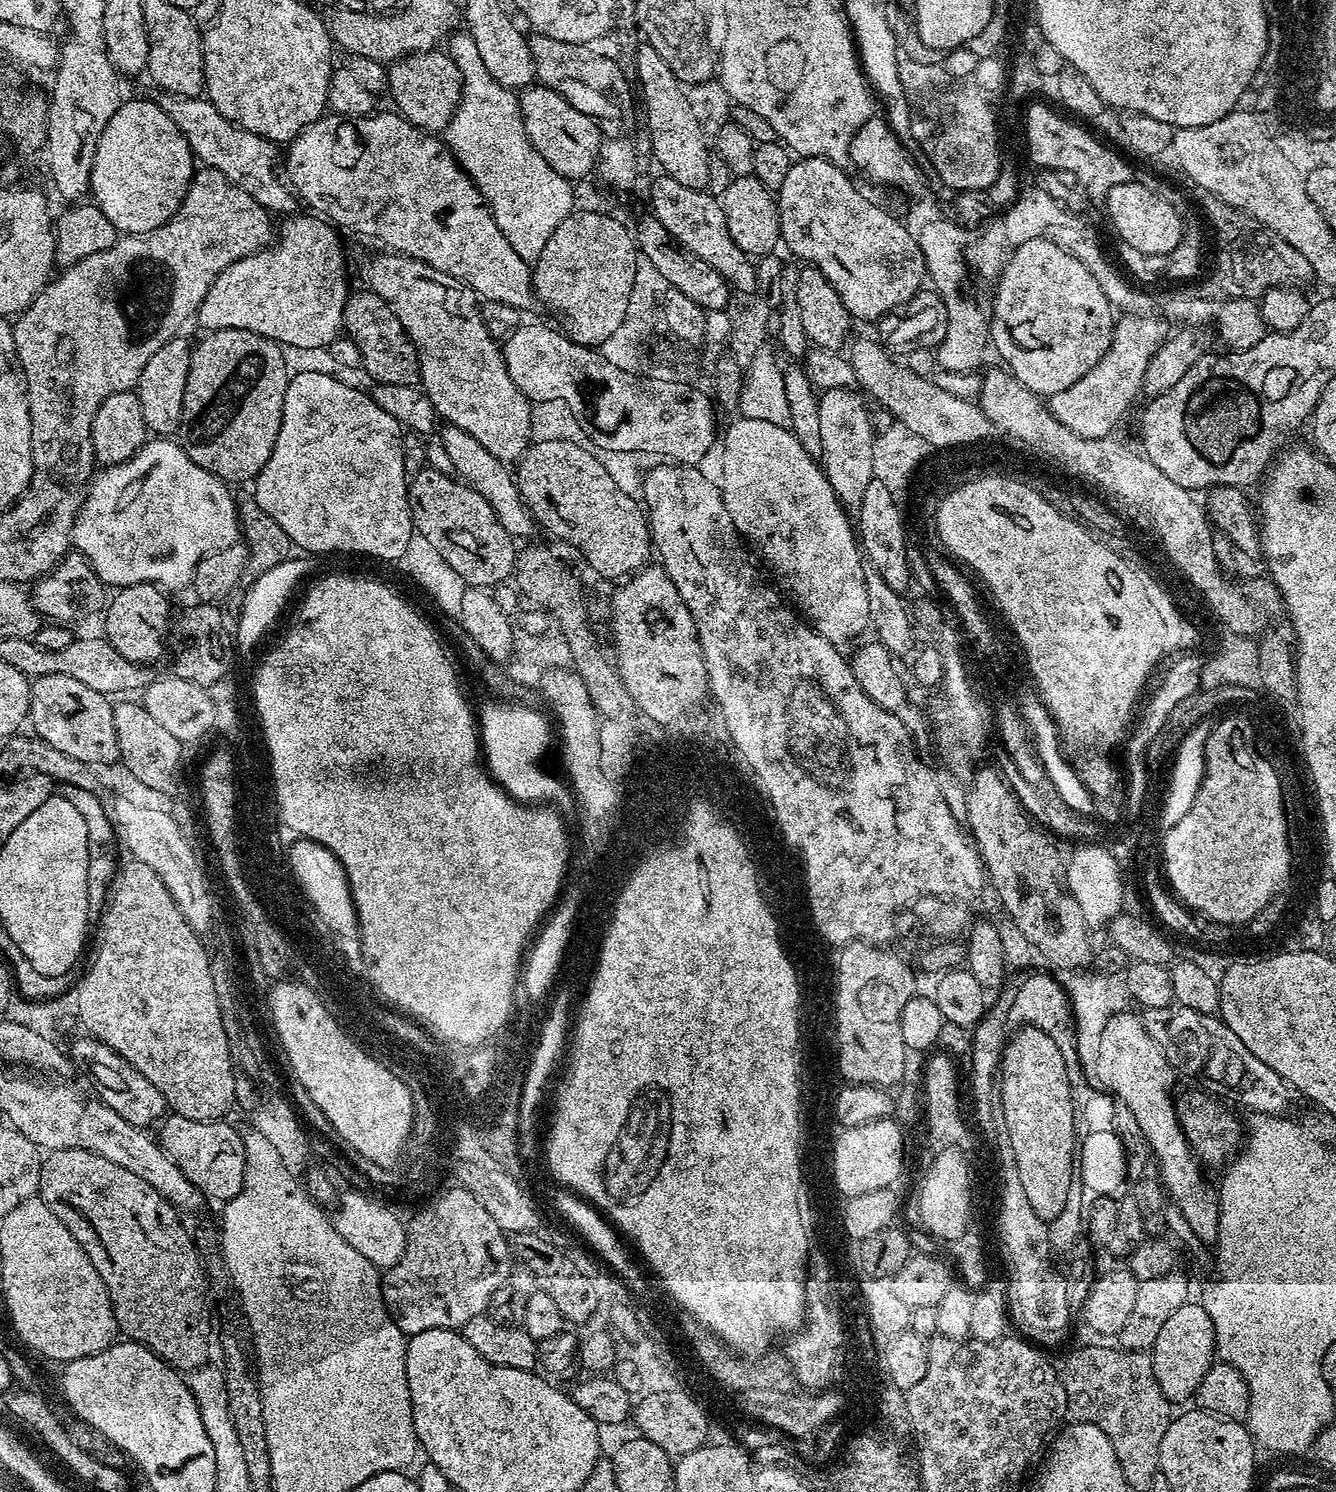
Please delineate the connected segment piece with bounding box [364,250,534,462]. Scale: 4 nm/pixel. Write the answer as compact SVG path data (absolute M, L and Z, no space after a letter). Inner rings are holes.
M391 250L383 254L385 256L376 256L365 262L364 280L368 283L365 285L367 291L378 294L388 303L412 339L420 363L419 383L433 404L437 417L455 428L466 430L470 438L478 438L478 442L482 442L482 446L500 460L519 461L533 439L534 404L510 379L501 345L497 337L490 334L482 318L476 293L462 281L450 278L450 274L442 274L442 270L434 270L434 266L426 266L426 262L418 258L401 256Z

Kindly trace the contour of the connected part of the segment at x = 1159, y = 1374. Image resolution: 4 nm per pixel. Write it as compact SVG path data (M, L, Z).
M1189 1302L1178 1306L1178 1310L1174 1310L1170 1318L1166 1318L1162 1330L1158 1330L1158 1338L1154 1338L1150 1355L1160 1392L1173 1402L1191 1401L1202 1378L1206 1378L1206 1370L1210 1370L1218 1356L1214 1322L1210 1322L1210 1314L1206 1314L1203 1303Z

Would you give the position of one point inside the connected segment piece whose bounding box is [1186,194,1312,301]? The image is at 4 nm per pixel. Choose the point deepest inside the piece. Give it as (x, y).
(1244, 270)

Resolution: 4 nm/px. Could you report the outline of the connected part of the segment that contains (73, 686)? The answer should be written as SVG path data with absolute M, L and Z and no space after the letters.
M66 674L37 676L31 685L28 720L45 745L91 766L117 763L120 751L114 734L113 701L105 693L90 690L78 678L66 678Z

